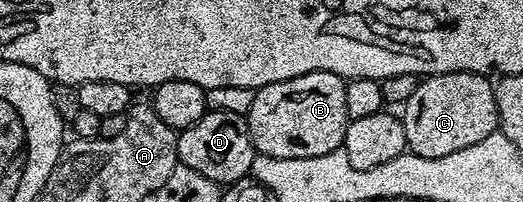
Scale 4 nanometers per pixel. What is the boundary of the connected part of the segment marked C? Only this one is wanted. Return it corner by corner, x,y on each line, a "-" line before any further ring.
433,73
425,76
414,95
410,95
410,99
404,102
402,120
406,131
406,143
411,152
426,159
442,159
442,155
454,155
474,143
482,143
486,135
499,130
496,90
493,82
482,73

